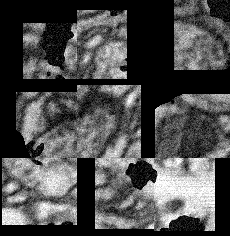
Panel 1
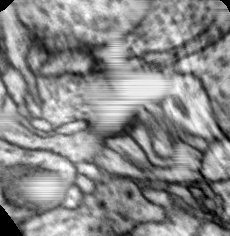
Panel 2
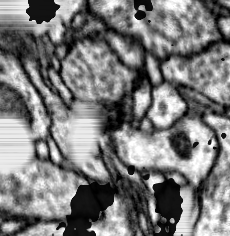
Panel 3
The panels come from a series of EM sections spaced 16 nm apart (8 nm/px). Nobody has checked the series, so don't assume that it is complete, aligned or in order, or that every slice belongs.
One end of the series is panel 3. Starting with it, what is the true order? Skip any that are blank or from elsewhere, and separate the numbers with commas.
3, 1, 2

